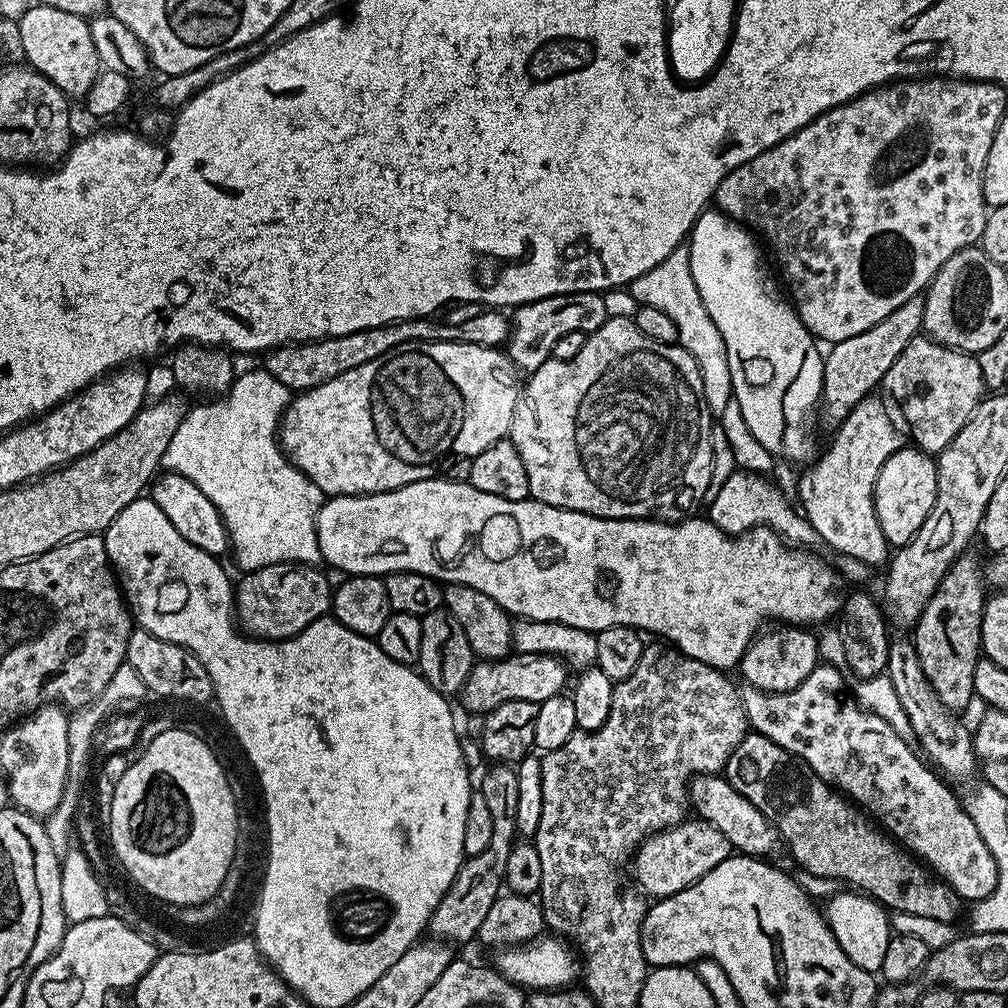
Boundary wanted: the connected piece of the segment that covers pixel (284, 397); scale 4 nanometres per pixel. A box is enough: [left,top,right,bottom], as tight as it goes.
[163,366,326,573]

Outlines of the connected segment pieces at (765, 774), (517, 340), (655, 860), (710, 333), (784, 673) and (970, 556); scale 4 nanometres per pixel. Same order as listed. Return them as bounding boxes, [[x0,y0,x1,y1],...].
[[726,731,962,924],[506,292,610,374],[634,818,733,897],[630,246,734,418],[738,626,821,692],[914,551,986,714]]

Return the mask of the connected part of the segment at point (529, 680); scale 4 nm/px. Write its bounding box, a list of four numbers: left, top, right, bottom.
[462,652,570,712]

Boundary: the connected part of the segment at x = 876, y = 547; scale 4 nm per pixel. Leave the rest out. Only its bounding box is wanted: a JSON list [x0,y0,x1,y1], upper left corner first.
[800,395,906,566]

